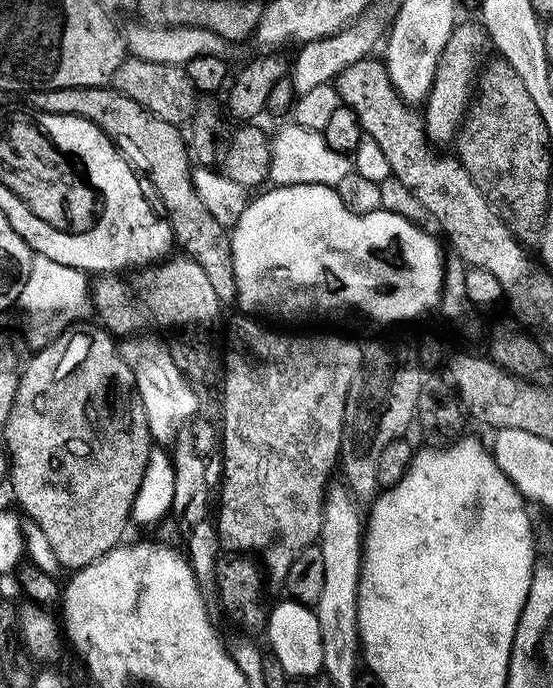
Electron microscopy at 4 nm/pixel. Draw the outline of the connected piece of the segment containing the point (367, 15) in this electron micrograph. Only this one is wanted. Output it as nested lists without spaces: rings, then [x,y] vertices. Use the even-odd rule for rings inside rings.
[[[378,8],[369,9],[359,19],[352,21],[340,32],[336,32],[326,39],[311,40],[297,49],[296,60],[292,62],[290,79],[297,95],[302,95],[316,86],[331,83],[349,66],[365,59],[379,40],[385,35],[388,28],[388,18],[385,18]]]

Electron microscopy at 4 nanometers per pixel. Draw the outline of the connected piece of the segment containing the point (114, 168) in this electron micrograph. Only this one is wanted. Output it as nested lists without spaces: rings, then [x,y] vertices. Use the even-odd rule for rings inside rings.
[[[56,114],[56,118],[44,118],[44,124],[50,128],[56,142],[76,156],[82,158],[84,166],[88,168],[88,176],[98,188],[104,192],[106,198],[106,216],[100,224],[90,230],[88,234],[62,234],[64,248],[72,248],[72,267],[85,274],[124,274],[127,268],[136,268],[139,264],[151,265],[160,262],[171,248],[174,248],[172,224],[161,213],[152,209],[150,201],[144,197],[145,185],[135,168],[122,155],[120,149],[94,122],[86,118],[78,118],[72,114]],[[160,215],[160,216],[159,216]],[[122,242],[130,250],[124,250]],[[151,260],[156,260],[152,261]]]

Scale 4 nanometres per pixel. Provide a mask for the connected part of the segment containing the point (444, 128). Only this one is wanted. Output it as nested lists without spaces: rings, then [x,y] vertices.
[[[464,22],[459,23],[450,34],[435,68],[435,78],[430,93],[424,102],[426,110],[422,112],[424,129],[433,145],[448,141],[451,143],[457,137],[458,124],[463,123],[471,105],[470,82],[474,72],[474,58],[476,52],[487,43],[487,40],[487,33],[478,24],[472,26]]]

